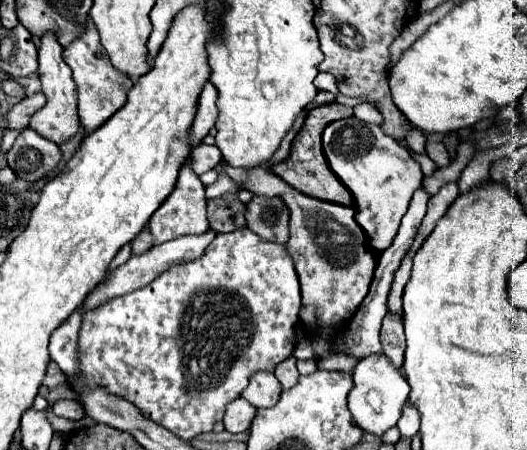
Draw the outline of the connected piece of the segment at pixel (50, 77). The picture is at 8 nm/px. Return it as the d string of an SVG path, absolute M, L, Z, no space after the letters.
M45 32L45 36L41 38L41 46L39 46L39 80L43 84L43 92L47 96L47 104L39 112L35 112L31 116L31 122L29 122L29 126L35 132L39 132L47 140L53 140L55 144L61 144L63 140L71 138L77 132L77 128L79 128L77 90L75 90L75 82L71 78L69 66L61 58L61 50L63 48L57 42L55 34L53 32Z

